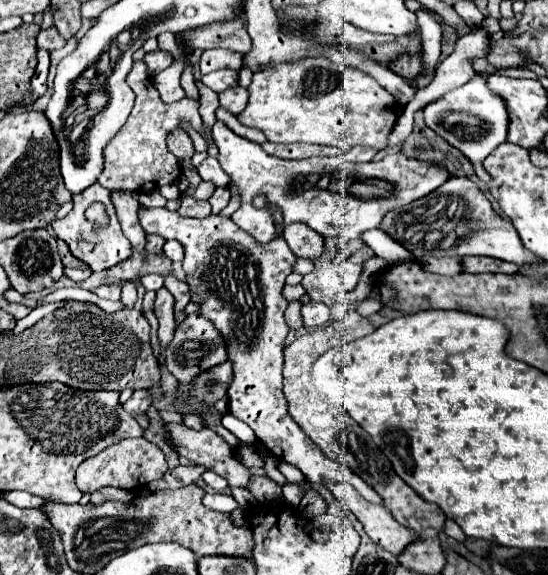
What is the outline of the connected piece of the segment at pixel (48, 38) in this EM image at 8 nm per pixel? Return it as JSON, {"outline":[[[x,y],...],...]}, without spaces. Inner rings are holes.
{"outline":[[[48,27],[38,33],[38,47],[46,51],[54,51],[54,49],[64,47],[64,39],[58,35],[56,27]]]}

